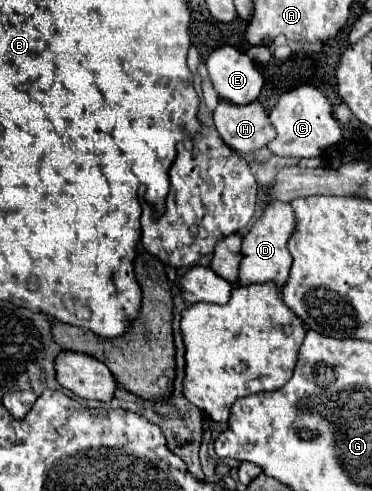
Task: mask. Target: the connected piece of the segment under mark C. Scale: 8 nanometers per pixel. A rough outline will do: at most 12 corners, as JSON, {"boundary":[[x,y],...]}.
{"boundary":[[315,86],[285,92],[271,110],[279,156],[319,156],[341,138]]}

